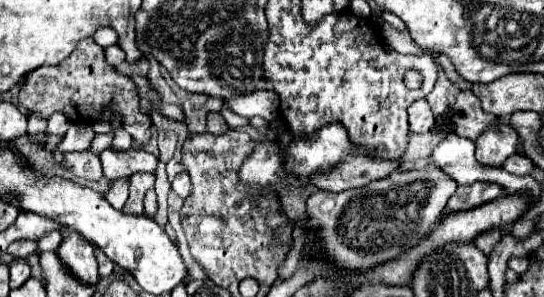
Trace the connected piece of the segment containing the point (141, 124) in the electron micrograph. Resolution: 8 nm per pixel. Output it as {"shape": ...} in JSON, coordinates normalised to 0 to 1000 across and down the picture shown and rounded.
{"shape":[[[171,125],[149,138],[138,172],[105,226],[68,226],[42,259],[35,306],[35,347],[72,401],[86,401],[97,380],[116,380],[131,414],[204,414],[211,394],[222,401],[222,428],[244,461],[248,481],[267,488],[278,468],[278,387],[259,374],[256,306],[241,259],[222,253],[215,232],[193,212],[189,158]]]}

